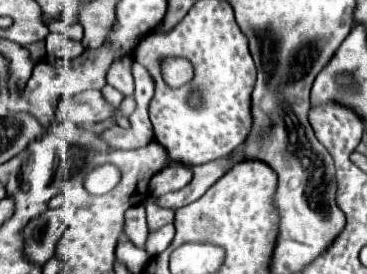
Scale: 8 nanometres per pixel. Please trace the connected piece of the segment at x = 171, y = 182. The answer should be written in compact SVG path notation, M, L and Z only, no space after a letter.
M168 166L160 170L152 180L150 180L150 190L152 194L160 196L166 192L174 192L184 188L192 180L192 172L186 166Z

